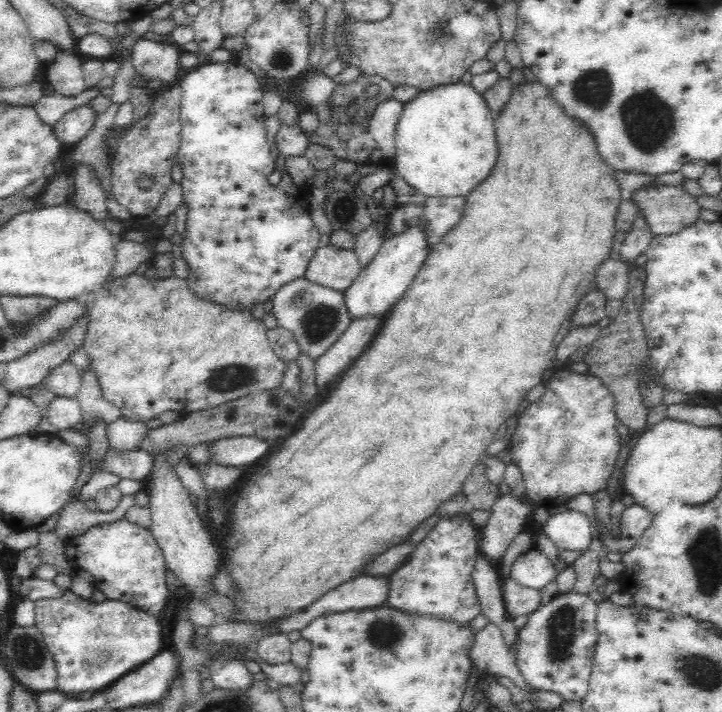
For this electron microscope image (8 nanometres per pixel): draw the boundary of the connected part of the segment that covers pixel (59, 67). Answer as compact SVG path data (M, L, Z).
M60 47L57 55L45 65L44 80L60 95L76 96L84 92L87 86L81 69L83 60L77 52Z

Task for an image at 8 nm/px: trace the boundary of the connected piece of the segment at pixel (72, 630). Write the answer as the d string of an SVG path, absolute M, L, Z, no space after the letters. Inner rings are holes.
M70 589L62 598L35 600L34 625L42 632L53 655L58 674L58 691L86 692L109 687L122 676L138 669L162 650L160 623L146 611L120 600L100 603L76 597Z

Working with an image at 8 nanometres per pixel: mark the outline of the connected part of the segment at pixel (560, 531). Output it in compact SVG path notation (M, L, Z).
M562 509L552 513L541 532L558 549L584 552L590 548L595 529L592 519L575 509Z

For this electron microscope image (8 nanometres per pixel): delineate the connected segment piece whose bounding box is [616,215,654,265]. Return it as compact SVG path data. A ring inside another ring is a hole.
M639 215L626 239L616 247L618 251L616 258L626 265L636 262L638 256L646 253L653 239L654 235L650 227Z

